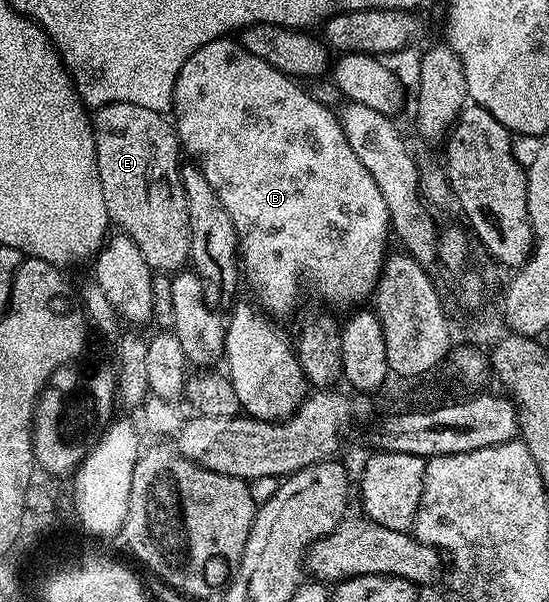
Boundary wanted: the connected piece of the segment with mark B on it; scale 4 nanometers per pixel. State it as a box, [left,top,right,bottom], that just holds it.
[173,39,391,318]

